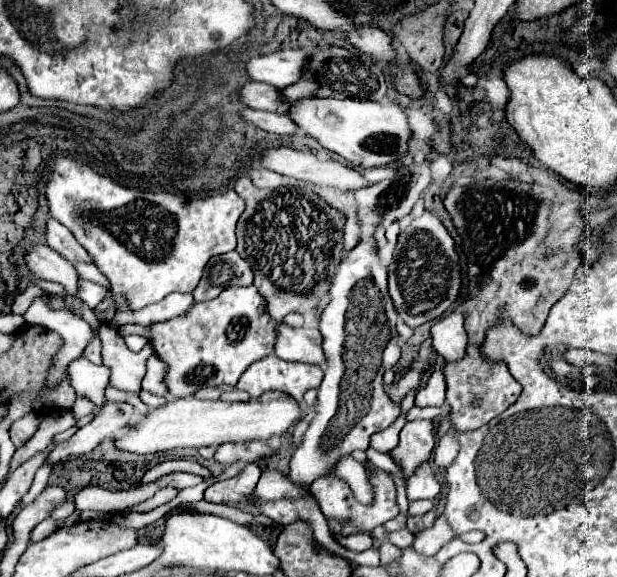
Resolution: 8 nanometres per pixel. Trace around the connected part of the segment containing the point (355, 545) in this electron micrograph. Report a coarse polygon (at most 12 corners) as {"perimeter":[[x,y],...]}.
{"perimeter":[[364,533],[354,537],[334,537],[334,541],[350,551],[366,551],[370,537]]}

